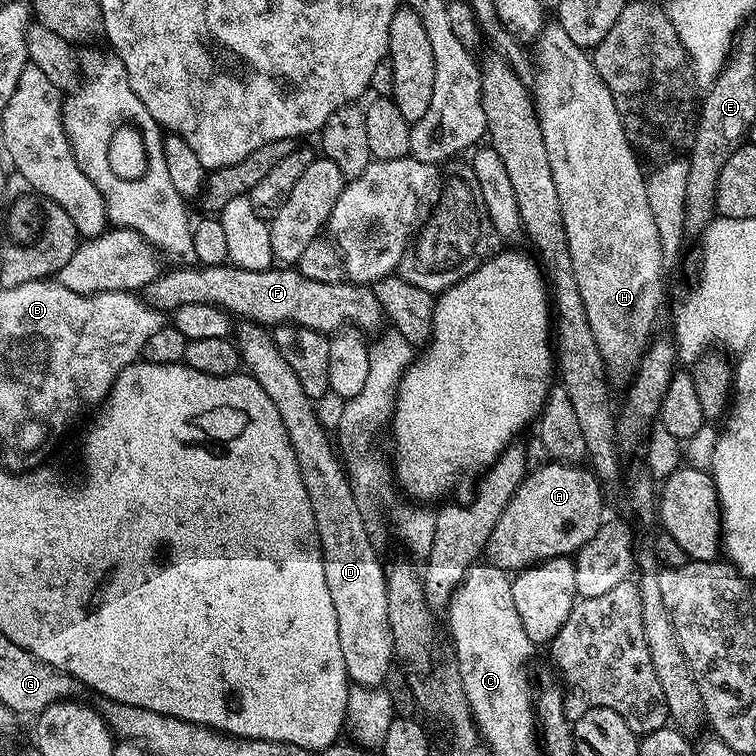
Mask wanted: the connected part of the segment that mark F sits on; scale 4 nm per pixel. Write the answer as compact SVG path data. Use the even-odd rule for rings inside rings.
M233 264L203 266L176 266L173 272L163 271L142 290L142 298L152 308L162 313L171 314L178 306L190 306L190 302L206 302L216 304L229 313L244 316L249 321L265 326L278 324L297 324L299 328L309 328L325 334L338 333L349 326L360 329L365 334L371 334L381 323L385 323L384 310L375 291L371 287L351 282L314 282L306 278L292 266L273 266L266 270L242 270Z

